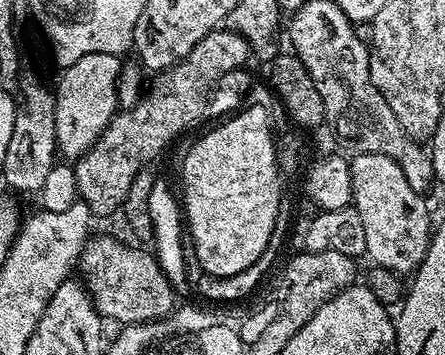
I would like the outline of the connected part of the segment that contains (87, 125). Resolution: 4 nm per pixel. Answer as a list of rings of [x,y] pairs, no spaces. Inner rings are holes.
[[[90,54],[81,56],[77,64],[66,67],[60,73],[63,75],[60,76],[59,83],[54,83],[53,86],[57,120],[55,149],[60,159],[79,159],[99,139],[101,132],[105,132],[119,106],[117,88],[123,68],[124,63],[118,54]]]

